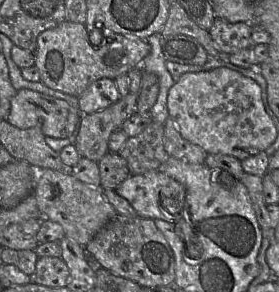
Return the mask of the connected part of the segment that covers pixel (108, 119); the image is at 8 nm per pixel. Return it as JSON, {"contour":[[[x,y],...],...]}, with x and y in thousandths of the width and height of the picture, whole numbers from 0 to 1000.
{"contour":[[[462,315],[427,346],[362,380],[294,394],[262,493],[290,538],[315,541],[337,555],[355,555],[387,521],[394,521],[387,486],[398,459],[419,445],[434,445],[441,421],[462,401],[491,387],[491,325],[495,322]]]}

